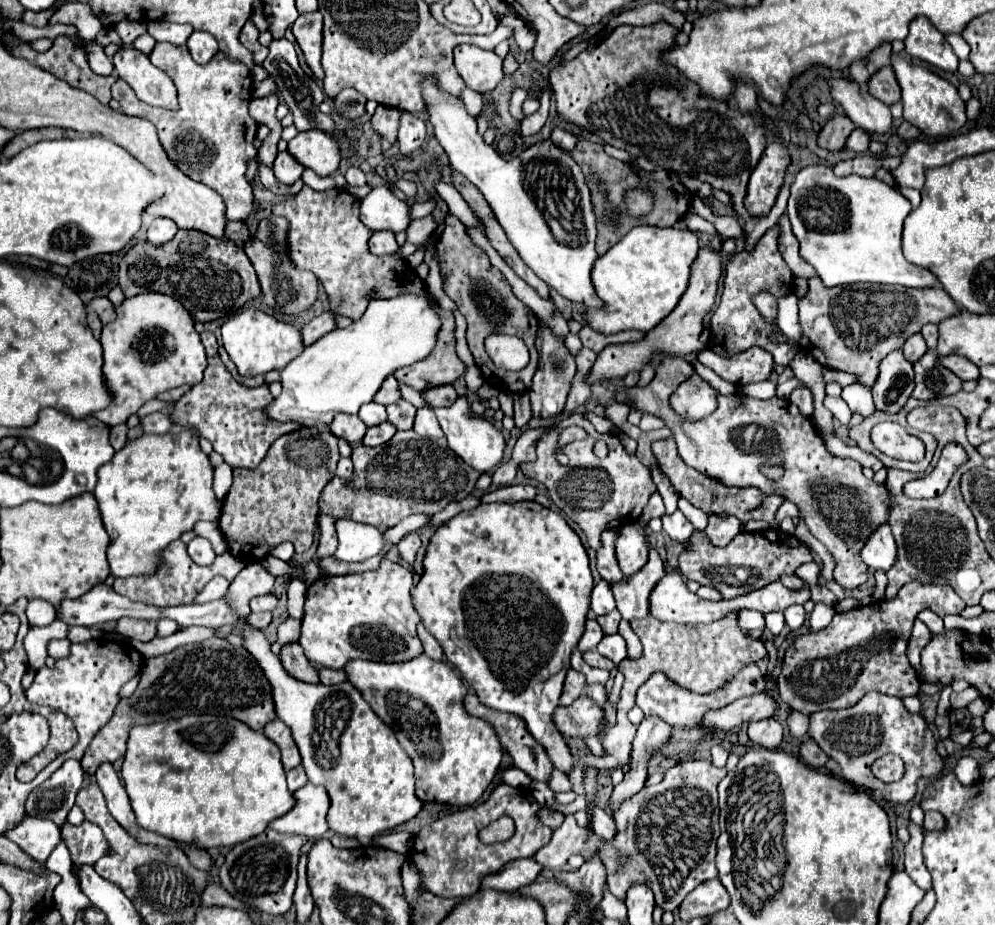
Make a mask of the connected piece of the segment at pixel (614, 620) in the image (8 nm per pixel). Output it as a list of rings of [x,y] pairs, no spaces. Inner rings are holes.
[[[613,610],[613,612],[605,614],[605,616],[597,616],[597,622],[599,622],[599,626],[603,628],[603,632],[605,632],[605,634],[617,634],[619,620],[621,620],[619,610]]]

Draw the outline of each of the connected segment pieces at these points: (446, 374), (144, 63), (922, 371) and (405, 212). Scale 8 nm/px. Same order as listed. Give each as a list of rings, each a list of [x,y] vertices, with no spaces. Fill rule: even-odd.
[[[435,306],[439,318],[441,318],[441,328],[437,332],[437,344],[433,352],[411,366],[403,366],[393,372],[393,376],[399,382],[409,384],[415,390],[423,390],[427,386],[441,386],[441,384],[451,384],[455,382],[463,370],[465,364],[459,360],[455,354],[455,320],[451,312],[445,312],[443,308]]]
[[[125,46],[113,56],[111,62],[119,78],[135,90],[139,100],[167,110],[179,108],[175,84],[157,66],[151,66],[149,56],[135,50],[133,46]]]
[[[927,350],[919,362],[913,364],[915,370],[915,390],[913,398],[919,400],[933,400],[939,396],[951,396],[961,390],[961,380],[947,370],[935,352]]]
[[[379,186],[361,200],[359,218],[371,230],[401,232],[409,226],[409,204],[399,200],[389,186]]]

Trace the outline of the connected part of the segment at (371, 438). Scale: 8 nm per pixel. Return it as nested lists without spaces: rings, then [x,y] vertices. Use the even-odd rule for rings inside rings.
[[[381,422],[381,424],[377,424],[377,426],[373,426],[373,428],[367,430],[367,434],[363,438],[363,444],[365,446],[385,444],[385,442],[389,442],[395,436],[395,432],[397,432],[397,428],[391,422]]]

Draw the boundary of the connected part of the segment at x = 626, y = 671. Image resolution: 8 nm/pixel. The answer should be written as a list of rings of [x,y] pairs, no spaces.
[[[739,611],[728,613],[724,618],[710,624],[684,625],[657,620],[631,620],[633,632],[643,644],[641,658],[625,658],[617,668],[625,676],[617,720],[627,720],[627,712],[635,706],[637,688],[653,674],[653,670],[665,672],[673,682],[691,690],[707,692],[723,686],[743,662],[759,662],[767,650],[759,638],[751,638],[737,625]]]

